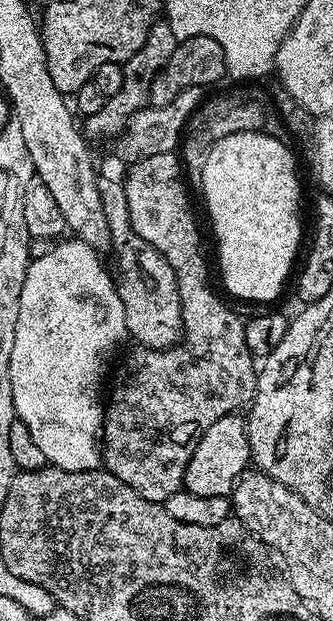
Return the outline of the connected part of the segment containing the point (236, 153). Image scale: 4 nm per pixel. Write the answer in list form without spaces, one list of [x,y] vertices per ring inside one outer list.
[[[263,130],[230,133],[212,144],[204,153],[199,186],[204,187],[204,203],[212,218],[225,289],[236,299],[268,305],[271,299],[279,297],[296,254],[297,259],[301,254],[302,243],[300,247],[300,175],[296,172],[296,159],[282,140],[267,135]]]

